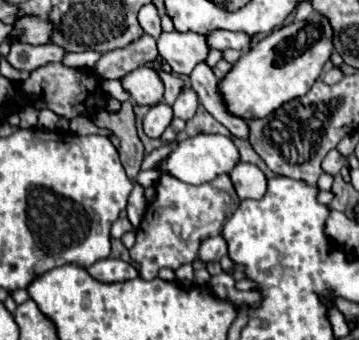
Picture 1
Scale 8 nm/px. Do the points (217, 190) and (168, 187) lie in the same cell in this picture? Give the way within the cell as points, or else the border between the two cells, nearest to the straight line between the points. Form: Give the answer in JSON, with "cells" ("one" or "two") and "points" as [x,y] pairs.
{"cells":"one","points":[[193,194]]}

